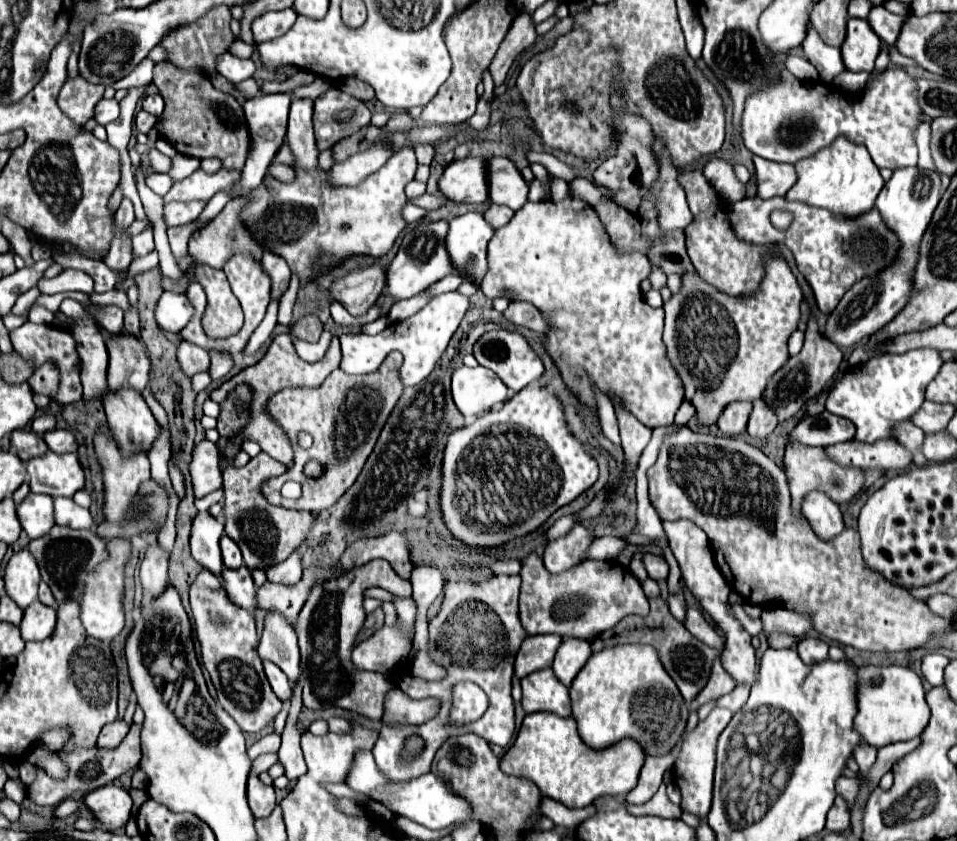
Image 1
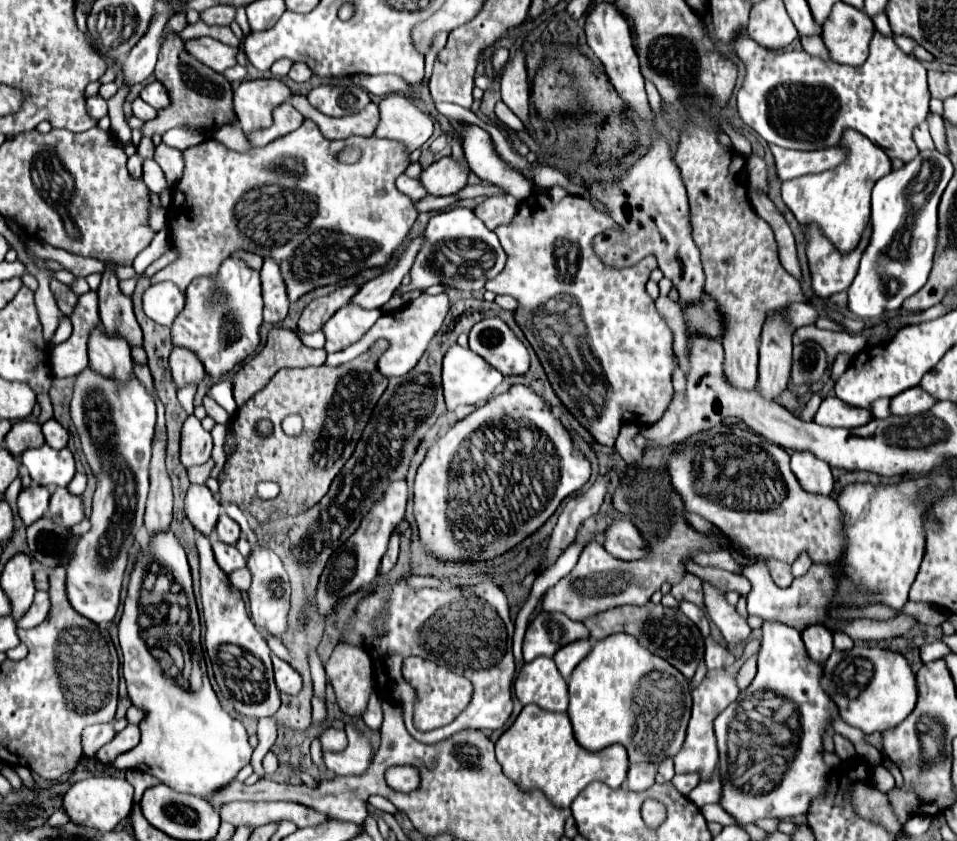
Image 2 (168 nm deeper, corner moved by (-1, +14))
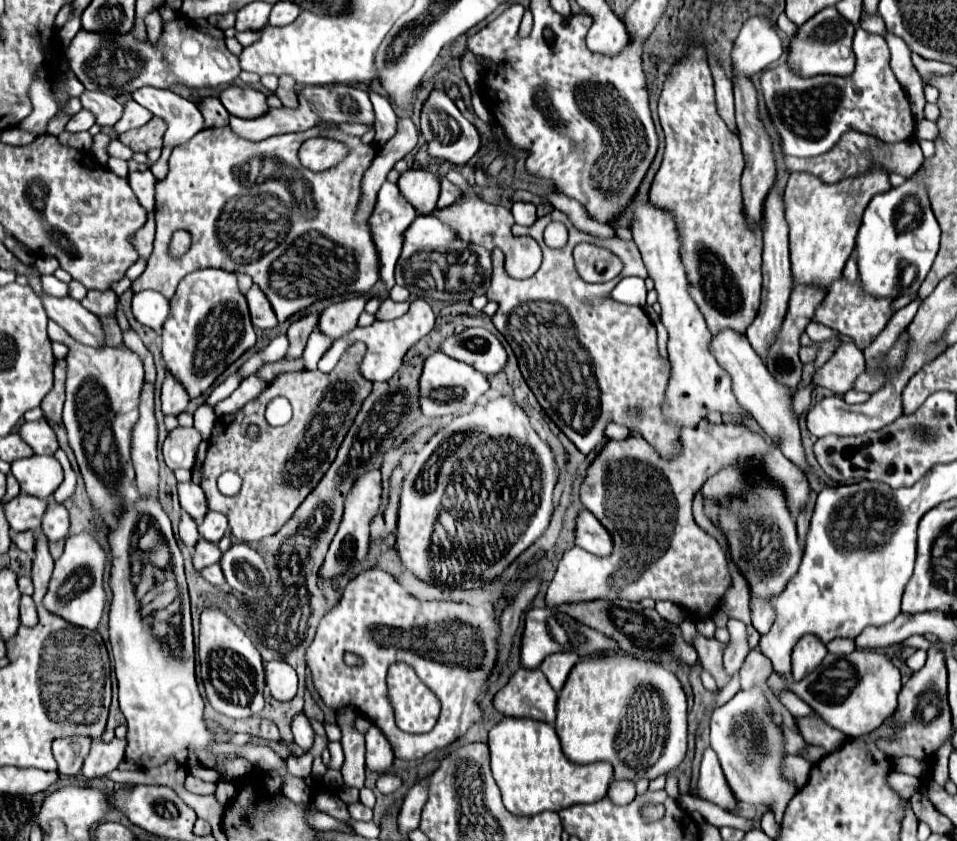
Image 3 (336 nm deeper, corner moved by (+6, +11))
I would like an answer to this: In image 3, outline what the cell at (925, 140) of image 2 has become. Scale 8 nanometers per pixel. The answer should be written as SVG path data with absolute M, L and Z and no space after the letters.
M921 120L915 128L915 140L933 140L937 134L937 128L929 120Z

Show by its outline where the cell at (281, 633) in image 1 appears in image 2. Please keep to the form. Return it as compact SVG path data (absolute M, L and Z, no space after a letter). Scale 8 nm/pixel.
M256 545L256 547L252 547L250 555L246 557L246 569L250 569L250 573L252 573L252 583L248 589L252 619L256 621L256 625L264 627L268 633L282 637L282 633L288 627L286 615L290 609L290 583L288 583L288 575L282 567L280 557L274 551L270 551L268 547Z

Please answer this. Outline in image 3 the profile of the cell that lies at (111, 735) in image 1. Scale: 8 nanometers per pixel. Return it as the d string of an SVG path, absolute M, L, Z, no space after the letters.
M67 736L59 738L53 744L53 756L59 764L59 774L77 776L81 772L83 760L89 754L93 738L89 736Z

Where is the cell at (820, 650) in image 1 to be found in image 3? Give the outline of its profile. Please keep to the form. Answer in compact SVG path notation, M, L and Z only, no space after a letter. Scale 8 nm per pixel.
M805 634L797 646L793 648L791 654L791 662L793 662L793 678L799 682L803 676L807 676L807 672L811 672L815 666L819 666L823 662L827 654L827 646L813 634Z

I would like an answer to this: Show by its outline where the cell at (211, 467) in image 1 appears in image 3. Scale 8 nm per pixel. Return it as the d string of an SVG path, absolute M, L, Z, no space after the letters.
M177 426L175 430L169 432L169 436L163 442L165 464L171 470L177 470L177 468L191 470L195 464L195 456L197 456L197 448L199 448L201 440L203 438L195 428Z

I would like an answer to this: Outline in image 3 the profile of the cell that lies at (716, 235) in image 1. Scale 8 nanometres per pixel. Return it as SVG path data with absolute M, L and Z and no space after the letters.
M695 48L691 50L669 74L663 90L661 90L661 98L659 98L659 120L665 132L665 154L663 154L663 162L661 168L657 170L653 184L651 184L651 202L659 204L661 208L667 208L669 212L675 212L675 218L679 220L679 230L683 232L683 264L687 268L687 280L689 280L689 294L691 298L697 302L697 306L701 308L709 330L717 336L721 330L731 328L739 334L745 334L747 326L755 320L759 304L761 304L761 252L763 252L763 230L761 224L757 224L755 228L749 226L745 210L743 210L743 198L741 198L741 172L743 172L743 152L741 152L741 144L737 136L731 136L731 132L727 132L727 126L723 126L723 120L719 120L717 116L717 108L715 108L715 92L713 92L713 78L711 78L711 70L707 64L707 56L703 52L703 48Z

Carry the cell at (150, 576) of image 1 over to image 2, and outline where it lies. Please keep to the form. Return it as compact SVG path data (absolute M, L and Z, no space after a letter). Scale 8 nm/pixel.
M154 433L150 459L150 495L146 503L144 525L150 533L166 531L172 521L172 485L166 471L166 435Z

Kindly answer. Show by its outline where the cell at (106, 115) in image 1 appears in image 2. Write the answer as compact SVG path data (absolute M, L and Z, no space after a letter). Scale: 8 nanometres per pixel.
M94 95L94 97L86 99L86 109L88 109L90 117L96 119L96 121L102 119L104 115L108 115L108 105L106 105L106 101L100 95Z

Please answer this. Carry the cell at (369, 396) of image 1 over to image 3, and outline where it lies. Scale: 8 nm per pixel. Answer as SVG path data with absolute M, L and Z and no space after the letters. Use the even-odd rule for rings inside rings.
M355 342L329 374L319 370L277 374L261 396L247 402L235 414L217 418L203 464L201 488L207 496L209 510L227 516L229 534L237 540L249 544L279 532L329 470L359 408L373 388L373 382L359 372L365 350L367 346L363 342ZM275 396L285 396L293 406L293 418L279 428L269 426L265 420L265 406ZM247 424L261 428L259 438L247 438ZM225 470L233 470L243 478L243 488L235 496L223 496L217 490L217 478Z

